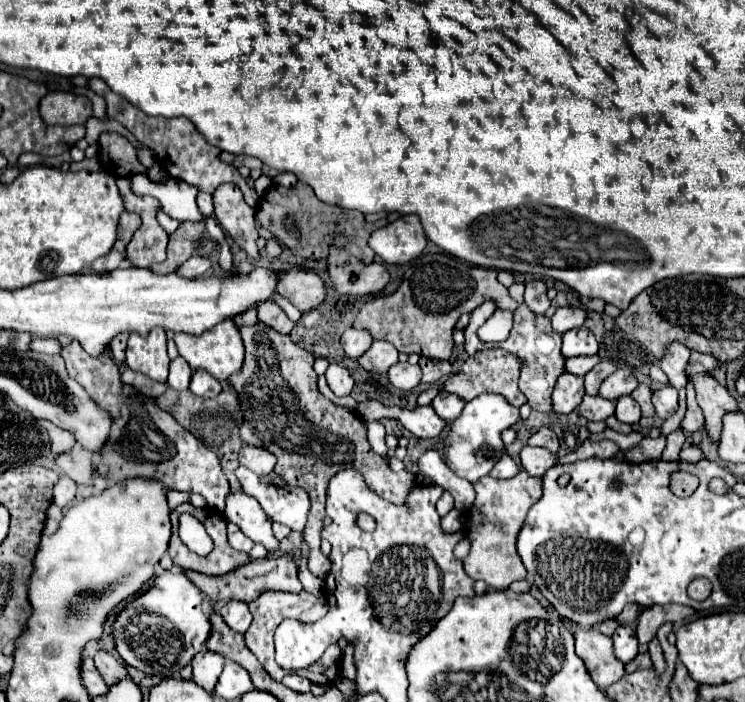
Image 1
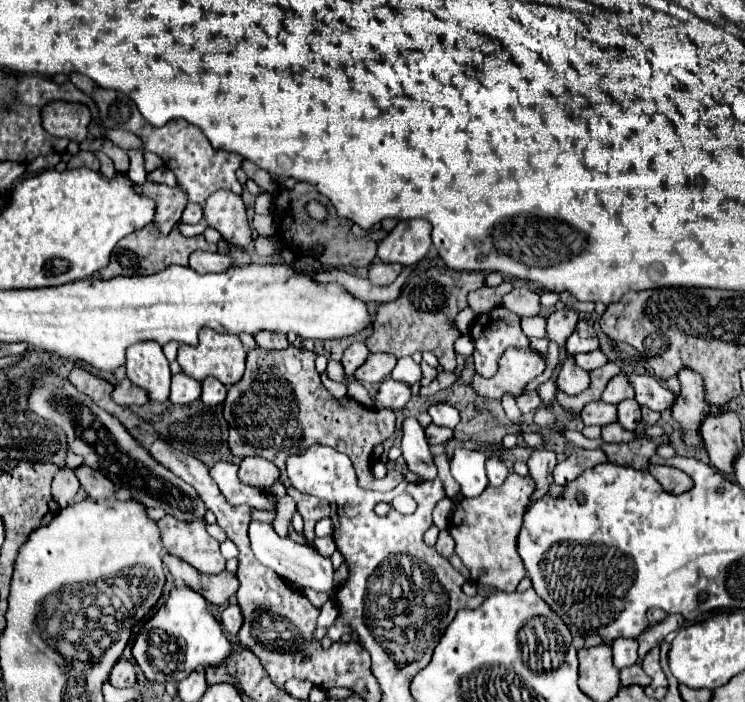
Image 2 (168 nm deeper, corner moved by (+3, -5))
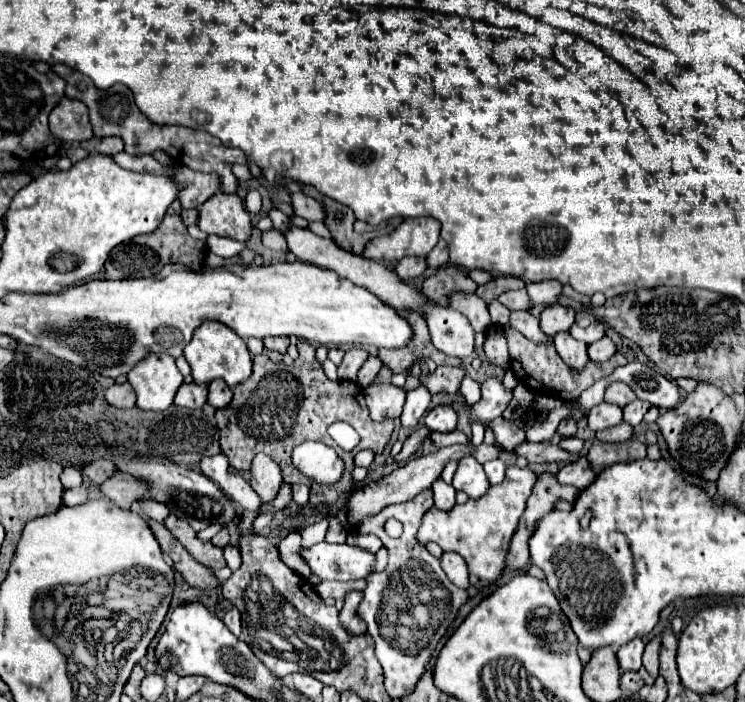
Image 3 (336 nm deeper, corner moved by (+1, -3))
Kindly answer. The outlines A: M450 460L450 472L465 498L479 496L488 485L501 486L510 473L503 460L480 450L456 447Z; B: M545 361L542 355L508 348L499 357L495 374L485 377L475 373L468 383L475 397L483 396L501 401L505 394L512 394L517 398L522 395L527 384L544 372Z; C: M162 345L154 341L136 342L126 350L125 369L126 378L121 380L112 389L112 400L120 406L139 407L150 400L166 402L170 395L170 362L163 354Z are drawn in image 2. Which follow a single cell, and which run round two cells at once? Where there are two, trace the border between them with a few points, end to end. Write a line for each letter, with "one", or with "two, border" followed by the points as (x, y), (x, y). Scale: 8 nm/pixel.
A: two, border (489, 456), (485, 462), (485, 474), (488, 484)
B: one
C: two, border (126, 378), (141, 387), (150, 399)

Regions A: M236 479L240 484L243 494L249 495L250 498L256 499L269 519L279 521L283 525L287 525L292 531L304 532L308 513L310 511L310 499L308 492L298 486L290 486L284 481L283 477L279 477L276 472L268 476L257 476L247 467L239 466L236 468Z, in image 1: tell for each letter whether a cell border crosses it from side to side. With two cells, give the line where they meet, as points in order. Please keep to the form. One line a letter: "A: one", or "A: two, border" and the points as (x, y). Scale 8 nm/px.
A: one

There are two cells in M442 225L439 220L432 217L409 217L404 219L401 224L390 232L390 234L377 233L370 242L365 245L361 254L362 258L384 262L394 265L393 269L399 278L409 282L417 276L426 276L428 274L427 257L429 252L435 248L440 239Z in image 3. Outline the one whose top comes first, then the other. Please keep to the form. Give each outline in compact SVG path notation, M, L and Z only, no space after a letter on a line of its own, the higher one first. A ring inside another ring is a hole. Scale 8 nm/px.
M409 217L390 234L375 234L361 256L389 265L407 256L426 257L437 245L441 230L442 225L435 218Z
M407 256L393 266L395 273L399 278L409 282L417 276L426 276L428 274L427 257Z

